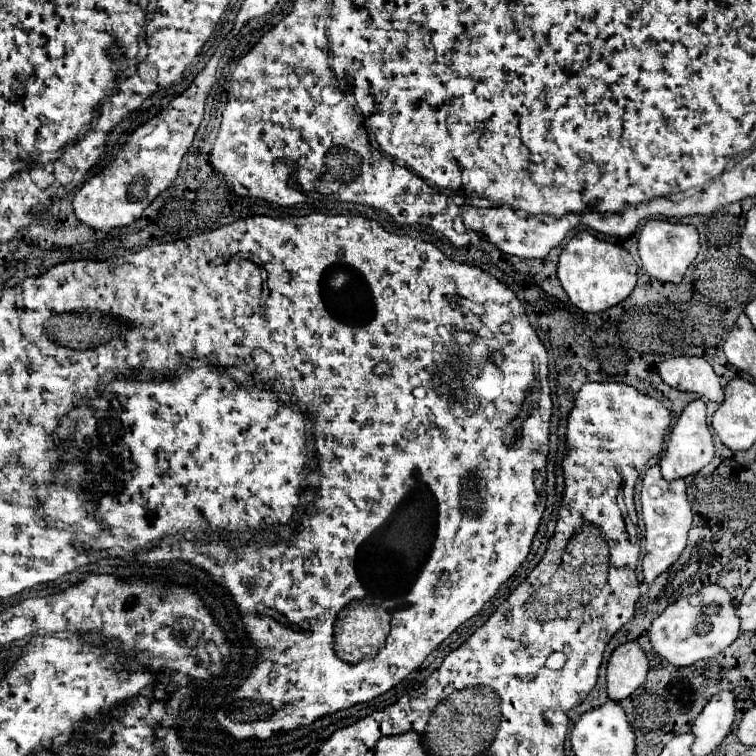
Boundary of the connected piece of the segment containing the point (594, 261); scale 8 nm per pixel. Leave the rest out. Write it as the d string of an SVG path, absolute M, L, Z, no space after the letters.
M588 231L576 233L562 249L558 261L558 279L570 301L584 313L602 313L622 303L636 287L636 271L638 265L628 251L608 241L596 239Z

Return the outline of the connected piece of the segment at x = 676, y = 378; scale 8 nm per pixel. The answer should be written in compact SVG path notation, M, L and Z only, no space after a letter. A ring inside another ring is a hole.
M672 357L658 365L662 381L678 391L694 391L710 401L722 403L724 391L712 365L702 357Z

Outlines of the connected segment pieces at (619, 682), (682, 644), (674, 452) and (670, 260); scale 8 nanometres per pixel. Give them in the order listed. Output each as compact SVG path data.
M638 643L620 645L610 661L606 673L606 691L612 701L630 697L646 679L648 659Z
M706 585L690 597L682 597L668 605L648 629L652 651L672 665L694 665L700 659L712 659L738 639L738 615L730 603L730 595L718 585Z
M696 399L692 403L686 405L686 409L682 411L676 427L670 433L666 451L660 459L660 467L662 467L662 477L666 481L674 481L680 477L688 477L698 473L702 467L706 467L714 457L714 443L712 443L712 435L708 431L706 425L706 405L702 399Z
M652 219L648 221L638 237L638 253L642 267L646 273L658 281L668 281L668 283L680 283L686 269L690 263L696 259L700 249L698 241L698 231L694 225L684 225L684 223L672 223L664 219Z

